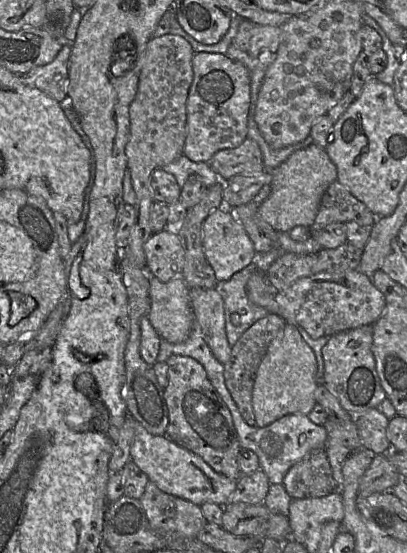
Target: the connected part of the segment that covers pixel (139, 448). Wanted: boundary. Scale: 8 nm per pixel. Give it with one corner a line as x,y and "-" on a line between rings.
131,415
128,420
134,427
134,437
130,448
130,458
142,472
144,472
149,481
153,482
160,490
167,494
186,499
198,506
211,502
225,506
228,504
230,495
236,489
237,481
232,480
220,473
214,471
200,456
179,446
167,436
152,435

